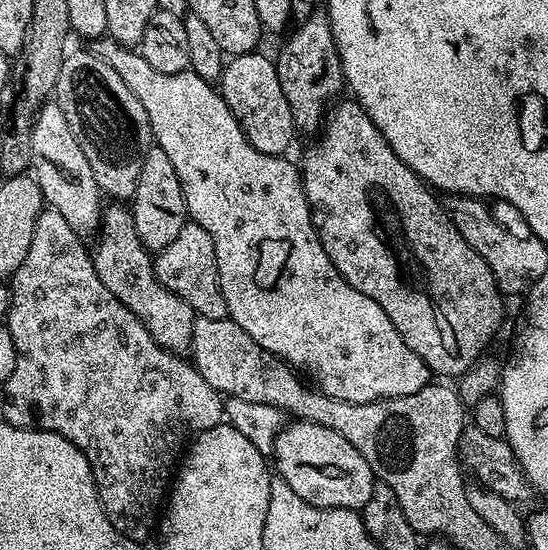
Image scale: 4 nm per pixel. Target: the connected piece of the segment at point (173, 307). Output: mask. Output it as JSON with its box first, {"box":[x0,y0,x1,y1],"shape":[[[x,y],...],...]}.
{"box":[91,202,195,354],"shape":[[[109,202],[104,205],[101,226],[95,236],[96,240],[97,245],[94,248],[92,245],[91,255],[95,274],[99,274],[99,282],[103,282],[103,286],[107,286],[107,290],[111,290],[111,294],[115,294],[115,298],[119,298],[119,302],[123,302],[123,306],[127,306],[127,310],[131,310],[131,314],[135,314],[135,318],[139,318],[143,322],[147,334],[151,334],[151,338],[155,338],[155,342],[160,348],[174,354],[188,353],[195,319],[194,310],[191,306],[187,306],[187,302],[183,302],[183,298],[179,298],[179,294],[171,294],[171,290],[167,290],[167,286],[163,286],[159,282],[153,269],[153,256],[149,249],[143,246],[143,242],[135,230],[135,218],[132,211],[124,203]]]}

